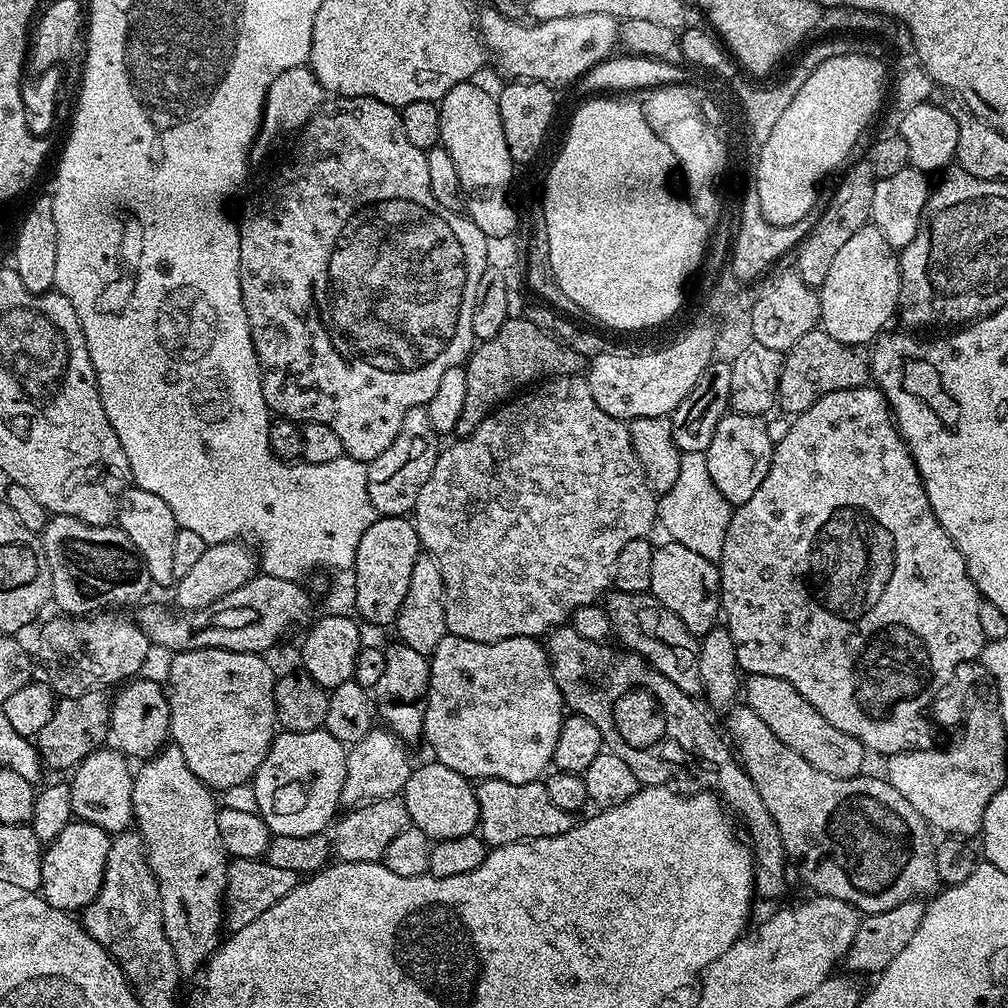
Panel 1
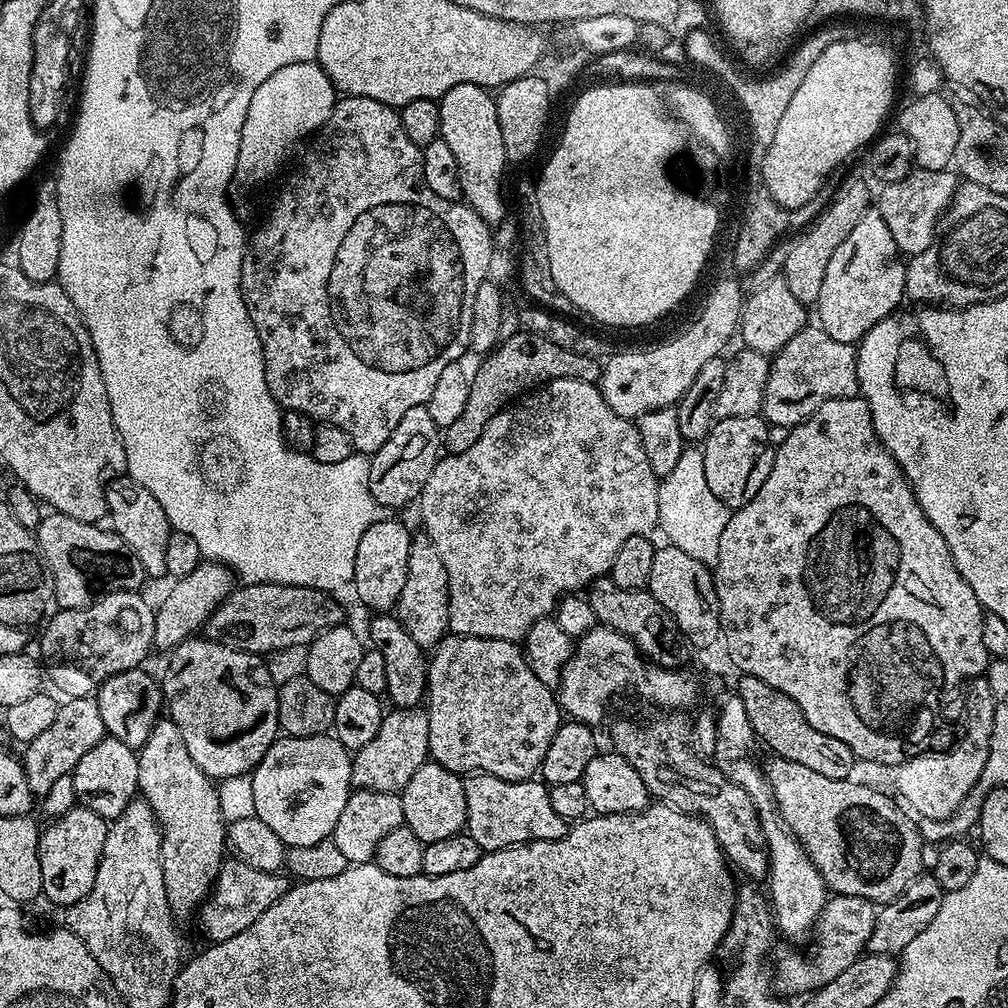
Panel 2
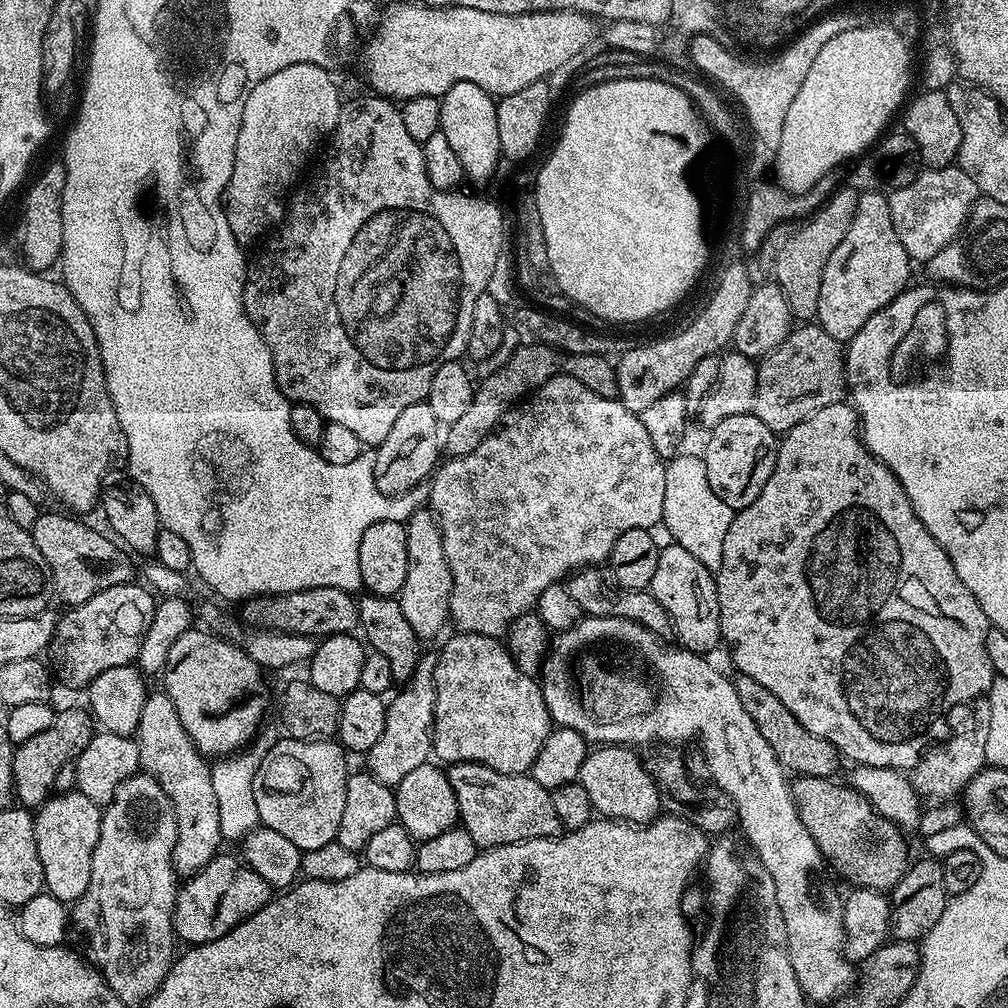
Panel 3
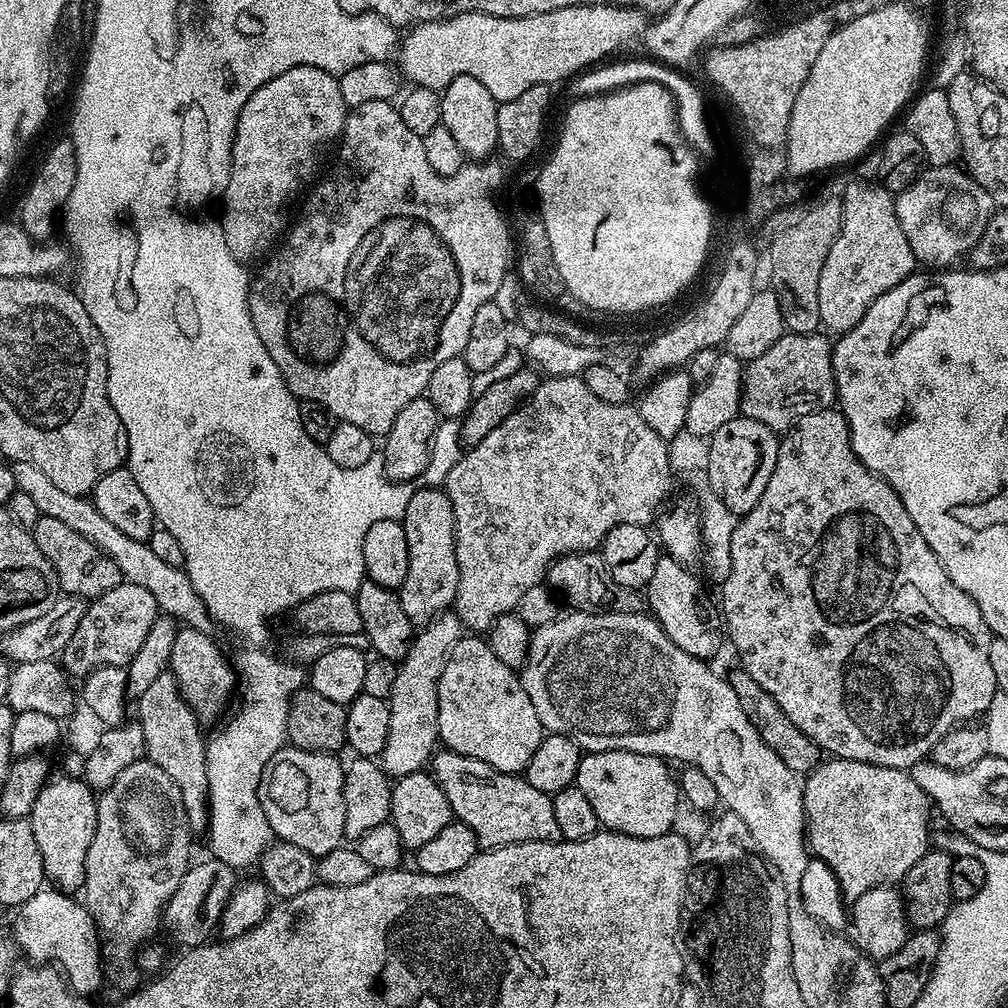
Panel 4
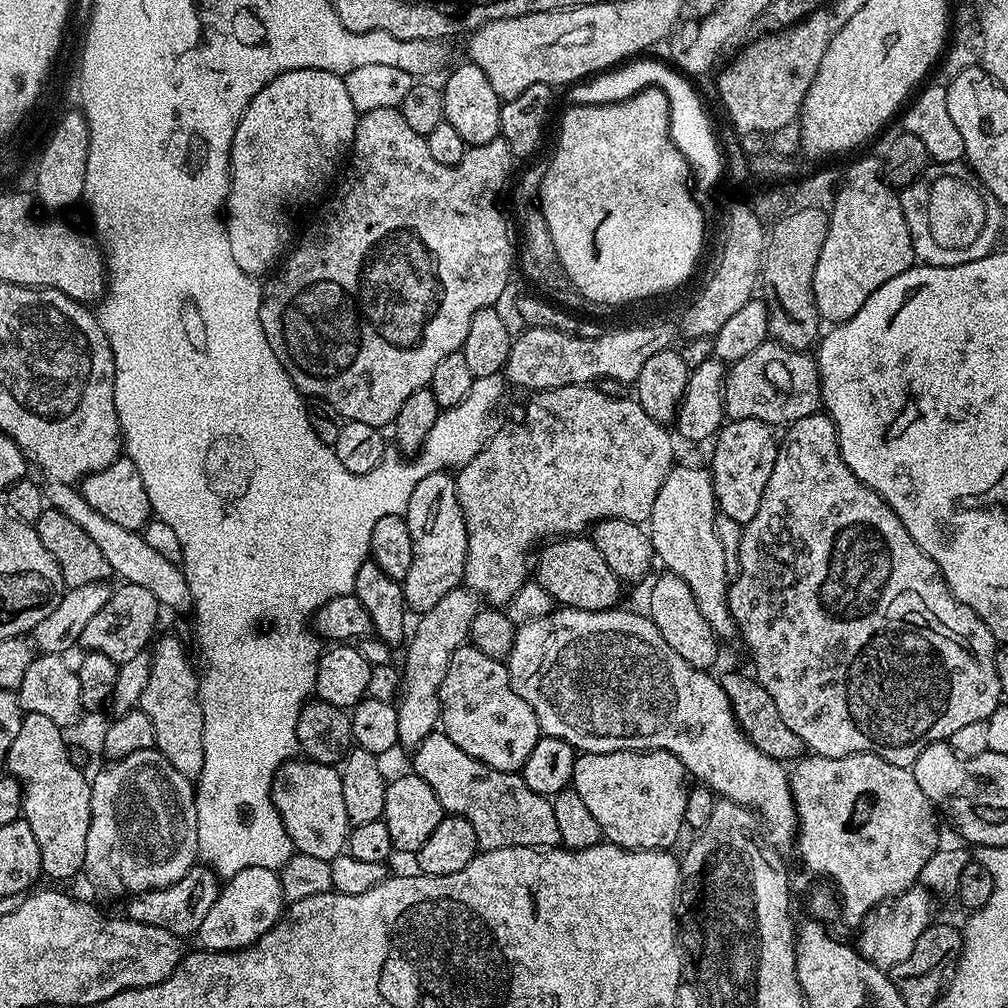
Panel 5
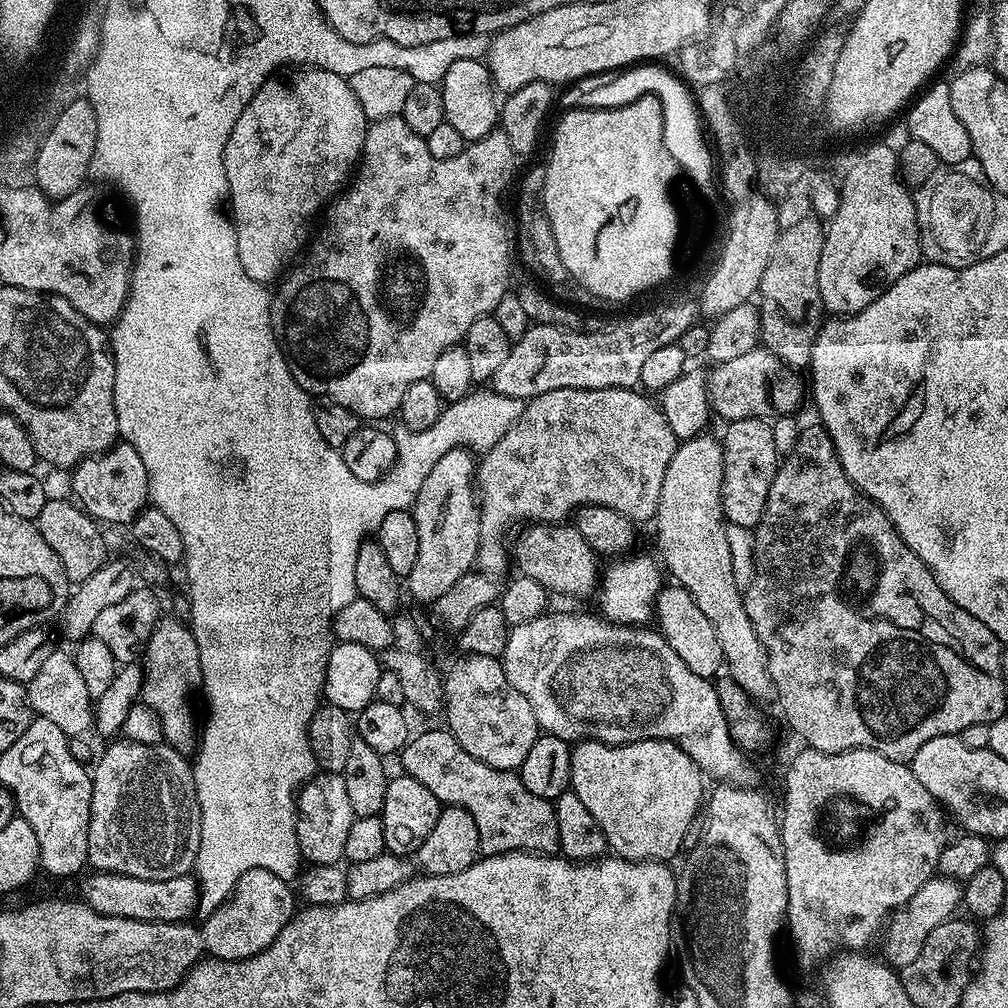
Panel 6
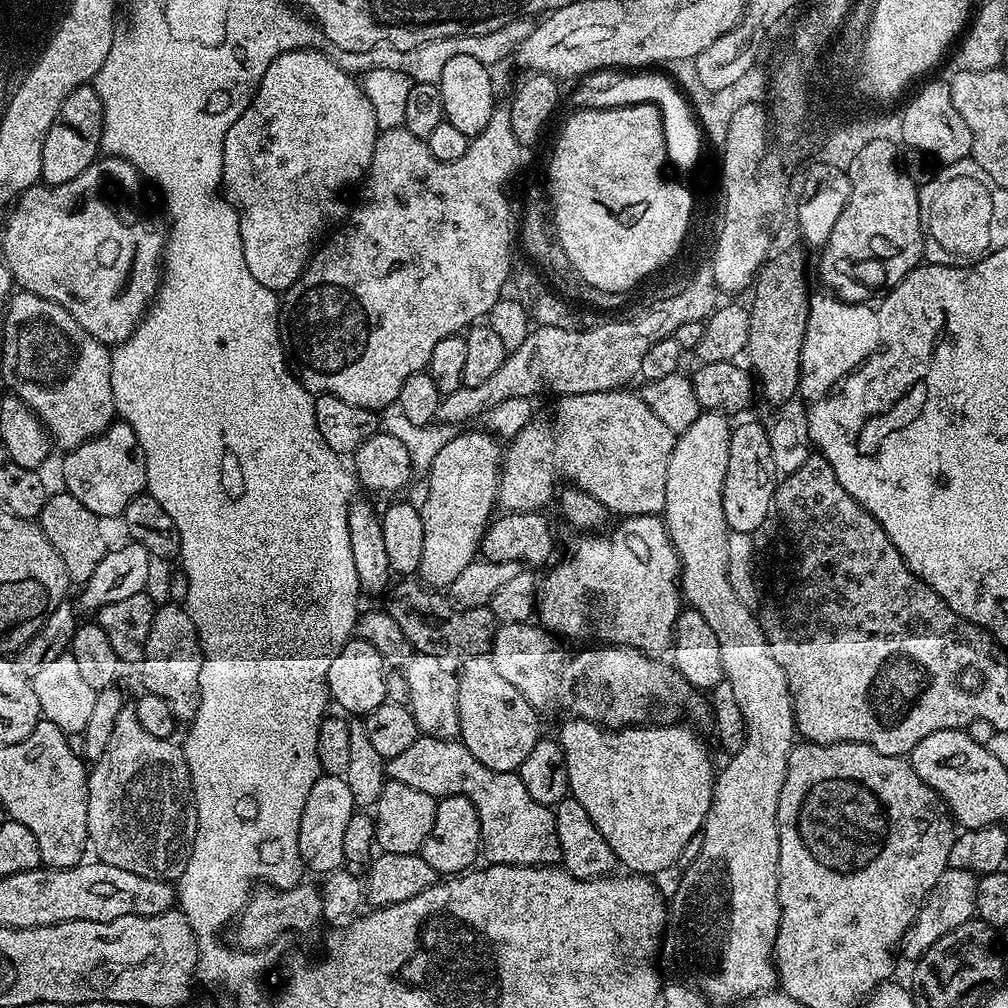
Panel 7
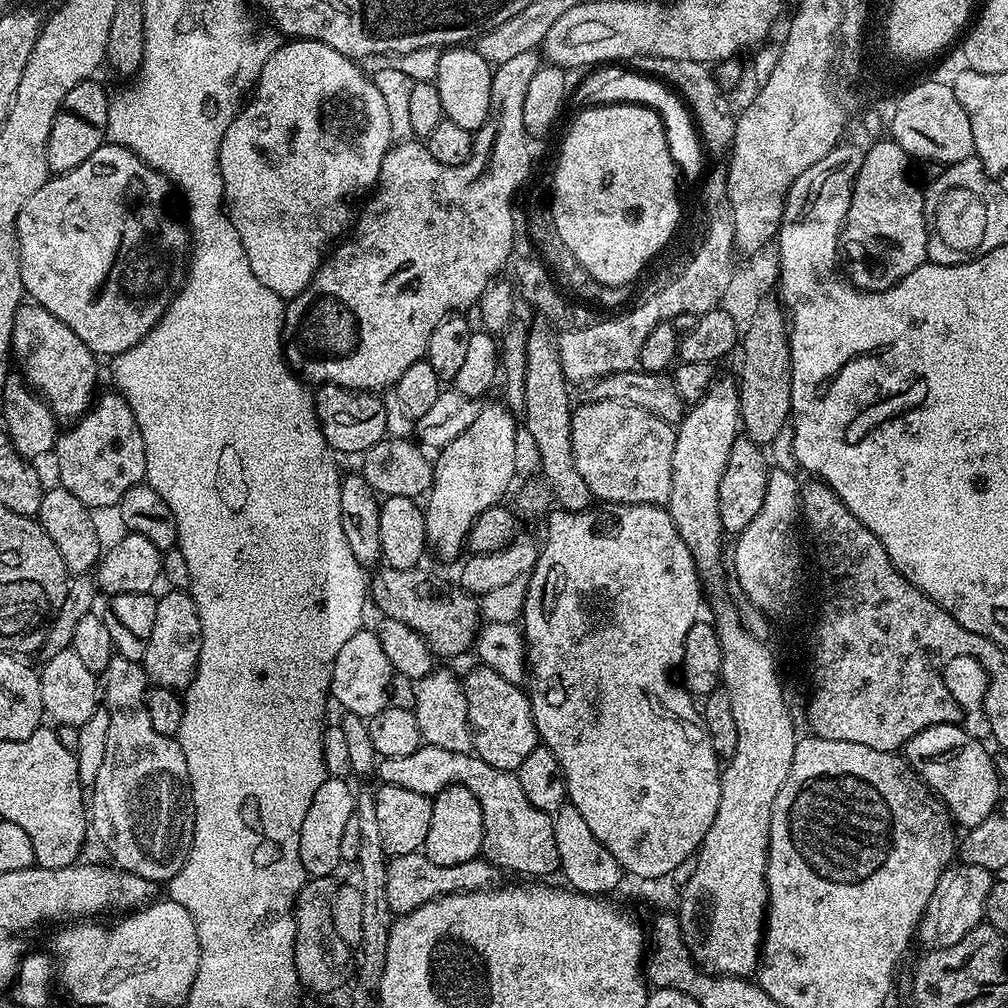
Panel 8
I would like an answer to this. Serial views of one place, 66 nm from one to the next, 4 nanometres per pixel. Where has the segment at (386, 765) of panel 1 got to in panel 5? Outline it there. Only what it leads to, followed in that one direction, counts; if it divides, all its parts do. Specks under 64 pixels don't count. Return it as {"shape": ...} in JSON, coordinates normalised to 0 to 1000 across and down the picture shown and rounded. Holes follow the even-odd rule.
{"shape":[[[463,581],[446,585],[431,602],[416,612],[413,624],[408,624],[404,636],[405,648],[399,658],[396,694],[393,698],[395,708],[395,732],[400,741],[412,744],[428,726],[434,725],[437,717],[437,682],[438,673],[442,673],[442,661],[450,645],[465,638],[468,618],[478,596]]]}

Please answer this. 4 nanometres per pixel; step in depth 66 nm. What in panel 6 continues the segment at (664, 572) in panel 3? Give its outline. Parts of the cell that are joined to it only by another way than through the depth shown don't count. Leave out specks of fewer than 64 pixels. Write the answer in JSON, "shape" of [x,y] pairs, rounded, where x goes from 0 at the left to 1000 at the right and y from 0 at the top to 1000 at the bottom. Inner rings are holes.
{"shape":[[[663,577],[656,582],[654,590],[651,591],[649,613],[651,617],[655,617],[653,626],[665,641],[665,645],[669,645],[669,649],[673,649],[677,657],[681,657],[681,662],[688,669],[701,675],[715,670],[719,658],[716,640],[712,638],[712,629],[708,629],[708,621],[704,621],[700,609],[692,605],[688,593],[685,593],[685,589],[677,580]]]}

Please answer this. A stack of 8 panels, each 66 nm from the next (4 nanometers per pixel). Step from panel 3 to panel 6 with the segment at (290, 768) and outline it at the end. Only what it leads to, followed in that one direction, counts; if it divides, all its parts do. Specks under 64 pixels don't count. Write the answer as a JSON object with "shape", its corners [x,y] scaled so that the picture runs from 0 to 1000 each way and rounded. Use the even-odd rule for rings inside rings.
{"shape":[[[318,765],[310,771],[294,791],[294,826],[298,848],[307,858],[312,857],[337,857],[341,853],[343,843],[343,830],[350,815],[347,804],[347,791],[343,789],[343,776],[340,769],[332,766]]]}

